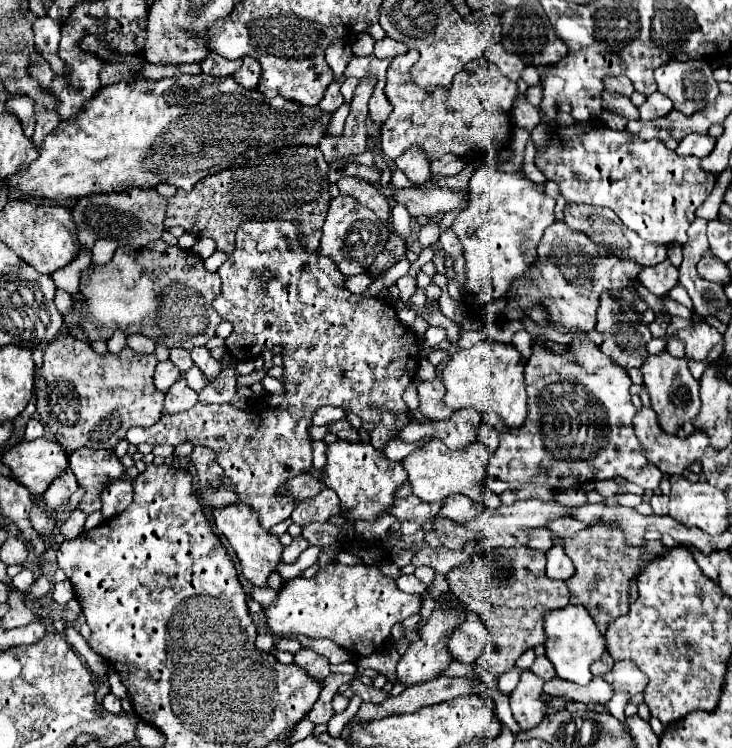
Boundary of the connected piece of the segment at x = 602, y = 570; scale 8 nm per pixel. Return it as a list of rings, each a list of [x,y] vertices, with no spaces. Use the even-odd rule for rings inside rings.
[[[594,524],[582,532],[576,532],[570,538],[562,538],[566,554],[572,558],[576,566],[576,574],[566,580],[570,590],[570,604],[582,604],[592,620],[600,628],[607,627],[614,618],[628,612],[628,586],[630,578],[634,576],[634,568],[642,552],[650,550],[656,556],[664,554],[664,546],[660,542],[646,542],[642,548],[630,548],[624,542],[624,530],[616,528],[614,524]]]

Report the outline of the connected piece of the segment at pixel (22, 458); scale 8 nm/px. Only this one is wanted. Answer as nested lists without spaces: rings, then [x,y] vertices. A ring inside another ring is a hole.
[[[46,438],[22,440],[2,454],[2,462],[10,468],[12,478],[34,496],[44,494],[50,482],[68,468],[66,452]]]

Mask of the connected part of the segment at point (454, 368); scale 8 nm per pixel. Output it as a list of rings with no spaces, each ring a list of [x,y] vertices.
[[[482,340],[470,348],[458,348],[448,356],[442,368],[442,382],[448,390],[444,402],[450,410],[474,408],[480,414],[494,412],[508,428],[518,428],[526,420],[524,364],[514,346]]]

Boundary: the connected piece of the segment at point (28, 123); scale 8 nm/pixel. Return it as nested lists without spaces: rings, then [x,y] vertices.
[[[12,96],[8,102],[6,102],[6,110],[14,116],[20,118],[22,126],[24,126],[24,134],[28,138],[32,138],[34,134],[34,100],[30,100],[28,96]]]

